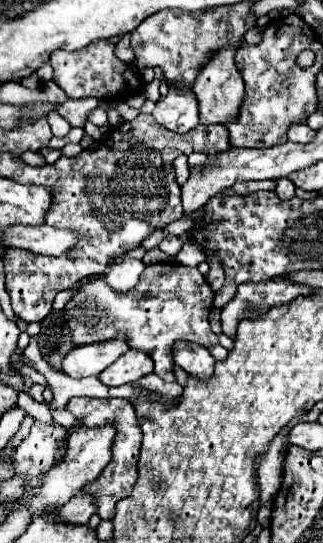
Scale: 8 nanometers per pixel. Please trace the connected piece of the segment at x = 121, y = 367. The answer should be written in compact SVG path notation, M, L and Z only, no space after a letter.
M130 349L128 353L120 355L120 359L116 359L110 367L106 367L100 373L100 381L104 385L124 385L124 383L132 383L138 381L140 377L148 375L154 371L154 361L138 349Z

